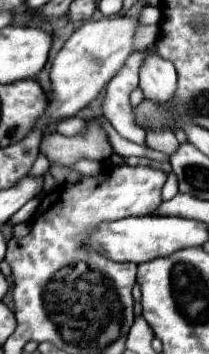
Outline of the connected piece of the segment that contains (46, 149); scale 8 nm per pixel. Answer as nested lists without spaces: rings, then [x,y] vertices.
[[[89,120],[87,134],[83,136],[61,136],[57,132],[45,134],[41,140],[41,154],[47,156],[51,164],[61,164],[61,166],[71,166],[81,158],[89,160],[103,160],[111,156],[111,144],[107,140],[107,134],[101,124],[95,120]]]

